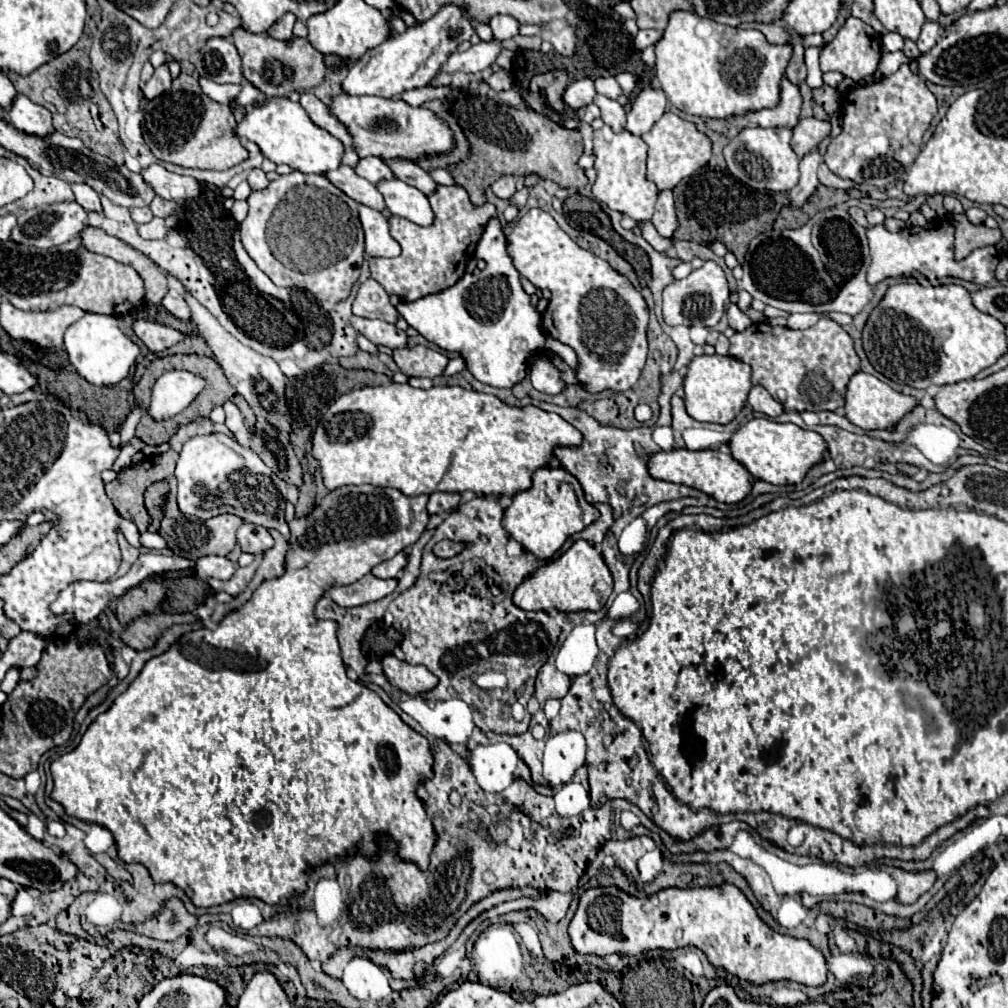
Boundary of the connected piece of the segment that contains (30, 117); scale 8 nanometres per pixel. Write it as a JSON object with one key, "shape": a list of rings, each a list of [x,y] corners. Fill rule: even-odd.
{"shape":[[[18,95],[14,99],[12,107],[8,109],[8,115],[12,125],[22,133],[36,137],[48,137],[48,133],[54,133],[52,113],[46,107],[32,103],[24,95]]]}

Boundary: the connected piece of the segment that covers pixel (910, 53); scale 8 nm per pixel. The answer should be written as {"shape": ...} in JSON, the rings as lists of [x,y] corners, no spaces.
{"shape":[[[906,41],[906,47],[904,47],[904,55],[908,57],[908,65],[910,65],[910,69],[912,69],[912,73],[916,73],[918,75],[918,69],[916,69],[916,57],[920,55],[920,51],[918,51],[918,47],[916,47],[916,43],[914,41]]]}

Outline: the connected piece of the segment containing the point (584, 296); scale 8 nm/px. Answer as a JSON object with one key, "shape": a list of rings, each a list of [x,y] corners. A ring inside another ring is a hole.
{"shape":[[[542,209],[526,211],[514,227],[506,231],[506,237],[508,255],[512,255],[516,269],[536,287],[552,291],[542,319],[554,321],[550,337],[570,345],[578,355],[577,385],[588,393],[606,389],[620,393],[630,389],[638,381],[648,355],[648,307],[644,297],[606,261],[580,249]]]}

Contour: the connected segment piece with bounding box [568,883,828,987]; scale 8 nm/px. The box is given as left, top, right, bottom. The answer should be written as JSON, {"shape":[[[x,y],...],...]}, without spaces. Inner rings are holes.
{"shape":[[[724,883],[720,887],[696,887],[696,889],[662,889],[652,897],[632,897],[618,887],[596,887],[588,889],[580,897],[580,905],[568,927],[570,943],[580,955],[598,955],[606,957],[610,953],[618,955],[638,955],[652,949],[674,951],[680,947],[696,947],[706,953],[708,961],[724,969],[730,975],[736,975],[752,985],[764,985],[770,981],[796,981],[802,985],[824,985],[828,975],[828,965],[818,949],[814,949],[806,939],[794,939],[788,935],[780,935],[770,929],[754,911],[744,893]]]}

